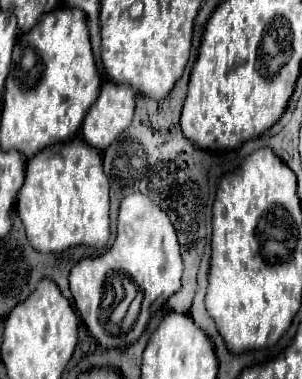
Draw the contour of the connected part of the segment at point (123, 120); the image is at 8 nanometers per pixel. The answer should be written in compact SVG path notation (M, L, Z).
M105 82L95 104L89 108L81 134L97 150L105 150L129 124L135 108L135 92L129 84Z

